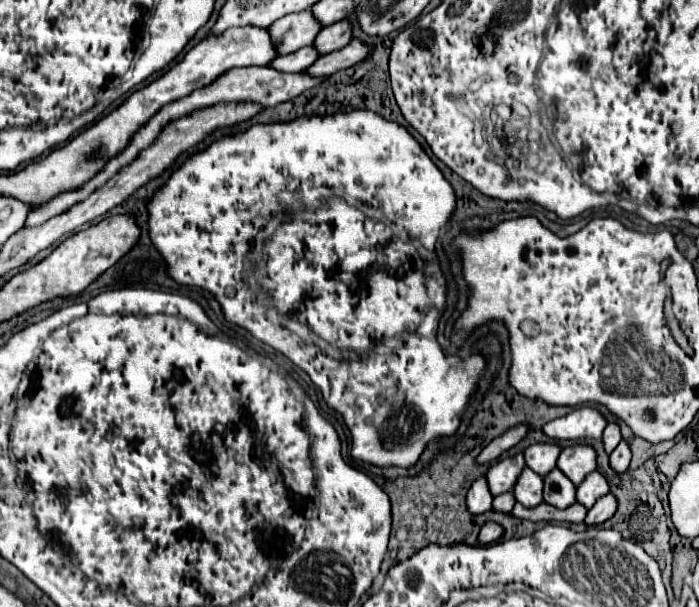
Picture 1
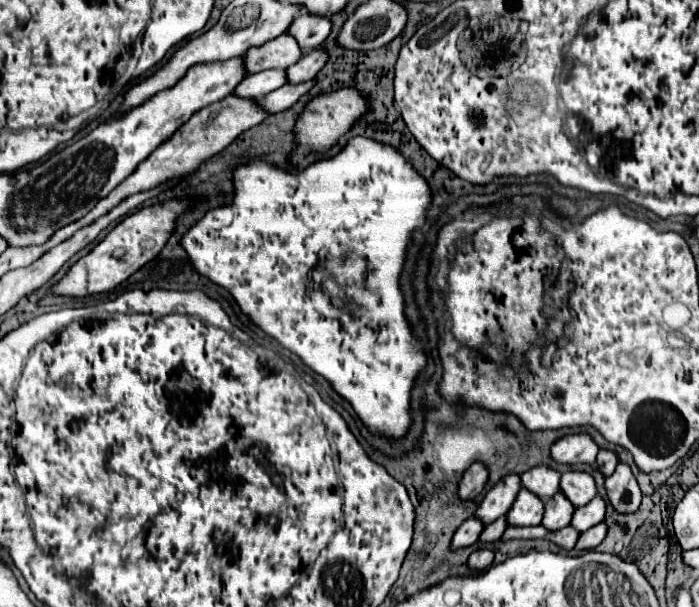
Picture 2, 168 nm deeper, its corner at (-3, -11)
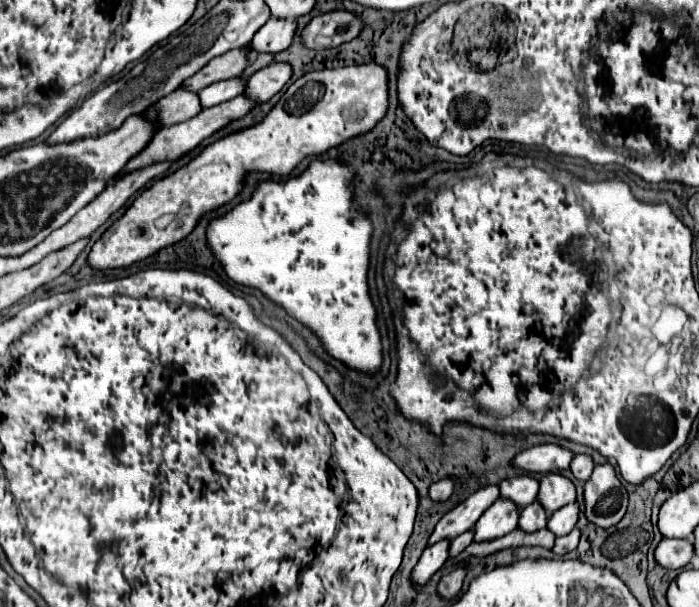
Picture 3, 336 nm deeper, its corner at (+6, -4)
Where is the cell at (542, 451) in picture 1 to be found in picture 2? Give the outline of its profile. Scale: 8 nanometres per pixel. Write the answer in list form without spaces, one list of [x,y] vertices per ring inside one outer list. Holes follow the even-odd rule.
[[[538,465],[520,475],[520,485],[530,493],[534,493],[536,497],[540,497],[542,501],[548,501],[554,493],[558,493],[558,483],[560,473],[546,465]]]

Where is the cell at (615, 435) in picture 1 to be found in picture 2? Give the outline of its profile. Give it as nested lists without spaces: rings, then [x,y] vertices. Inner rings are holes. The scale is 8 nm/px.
[[[600,449],[598,455],[596,455],[596,465],[598,465],[600,473],[602,473],[604,477],[608,477],[608,475],[614,471],[614,467],[618,465],[618,459],[616,459],[616,455],[614,455],[612,451]]]

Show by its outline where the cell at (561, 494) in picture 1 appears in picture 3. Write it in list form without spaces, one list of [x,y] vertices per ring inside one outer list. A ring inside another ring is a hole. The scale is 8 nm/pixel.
[[[535,500],[531,502],[527,508],[523,508],[521,516],[519,516],[519,528],[525,532],[535,532],[547,526],[549,514],[545,512],[545,508]]]

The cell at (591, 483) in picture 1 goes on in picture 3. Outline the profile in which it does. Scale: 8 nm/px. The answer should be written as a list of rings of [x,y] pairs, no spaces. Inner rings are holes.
[[[577,502],[573,504],[567,504],[563,510],[557,510],[549,522],[547,522],[547,528],[555,534],[555,536],[563,536],[563,534],[569,534],[577,520],[579,520],[579,512],[581,512],[581,506]]]

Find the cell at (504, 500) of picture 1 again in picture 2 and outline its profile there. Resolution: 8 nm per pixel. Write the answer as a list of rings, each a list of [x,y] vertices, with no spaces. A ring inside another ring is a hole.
[[[500,517],[500,519],[496,519],[494,523],[490,523],[488,527],[482,529],[478,541],[480,543],[494,543],[494,541],[498,541],[502,537],[504,529],[506,529],[506,523],[504,523],[504,517]]]

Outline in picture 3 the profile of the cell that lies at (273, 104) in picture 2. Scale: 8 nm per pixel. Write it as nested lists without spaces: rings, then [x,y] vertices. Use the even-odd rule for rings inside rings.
[[[237,96],[233,100],[227,100],[223,104],[217,104],[217,106],[211,106],[211,108],[205,108],[201,110],[195,118],[187,120],[187,122],[181,122],[181,124],[175,124],[175,126],[169,126],[169,128],[163,128],[155,134],[155,138],[147,144],[147,148],[137,154],[133,160],[129,160],[129,164],[121,170],[121,174],[129,172],[129,170],[137,170],[141,166],[149,166],[153,162],[163,162],[163,160],[177,160],[179,156],[187,154],[189,150],[193,150],[197,144],[201,144],[205,138],[209,138],[211,134],[215,134],[217,130],[225,128],[229,122],[233,120],[239,120],[241,116],[245,116],[247,112],[251,112],[255,106],[255,100],[247,100],[247,96]]]

